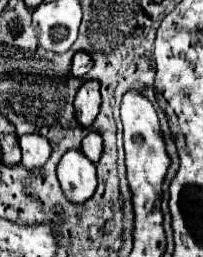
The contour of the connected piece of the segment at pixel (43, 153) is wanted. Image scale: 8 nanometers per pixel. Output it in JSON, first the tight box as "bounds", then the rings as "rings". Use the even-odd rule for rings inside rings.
{"bounds":[19,134,51,170],"rings":[[[23,134],[19,136],[21,142],[21,152],[23,152],[23,160],[21,164],[29,170],[33,168],[41,168],[49,156],[51,156],[51,142],[49,138],[41,136],[41,134]]]}

